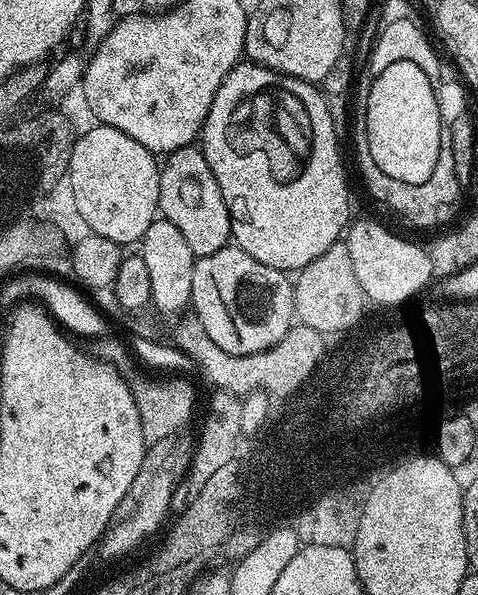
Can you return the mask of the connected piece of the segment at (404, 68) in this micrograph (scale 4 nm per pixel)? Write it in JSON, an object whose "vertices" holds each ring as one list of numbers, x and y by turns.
{"vertices":[[398,59,394,64,389,64,382,73,373,76,372,82,374,84,366,95,366,143,370,146,369,162,397,183,428,181,428,177,432,177,432,169,436,169,436,157,444,150,444,126,430,79,412,61]]}

